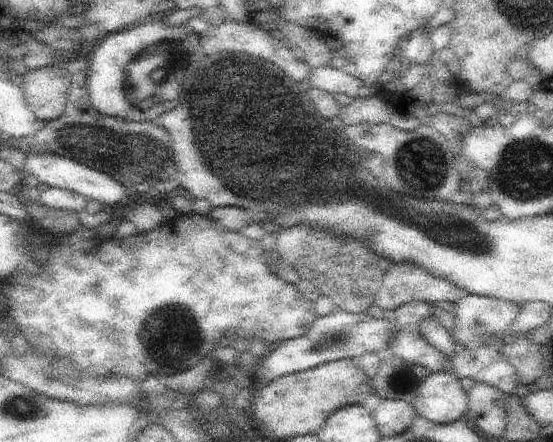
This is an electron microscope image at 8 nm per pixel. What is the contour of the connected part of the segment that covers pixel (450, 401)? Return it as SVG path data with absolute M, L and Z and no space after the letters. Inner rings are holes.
M436 371L423 378L413 405L429 421L450 424L465 418L469 396L454 373Z

